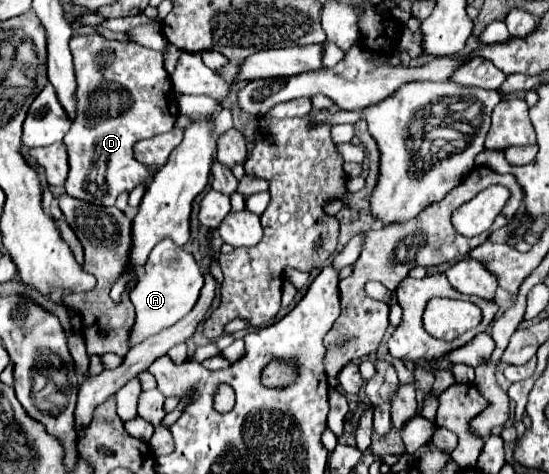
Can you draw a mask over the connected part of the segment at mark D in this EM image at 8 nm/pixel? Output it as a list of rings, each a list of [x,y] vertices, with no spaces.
[[[89,34],[89,36],[73,36],[69,48],[73,54],[77,74],[79,114],[63,140],[69,152],[69,166],[71,166],[65,190],[69,196],[77,200],[85,200],[99,206],[115,206],[115,200],[121,192],[131,192],[139,182],[149,182],[151,178],[149,168],[139,164],[133,156],[135,142],[169,132],[175,126],[179,110],[177,104],[173,106],[171,78],[163,68],[161,52],[143,48],[133,42],[117,42],[99,34]]]

